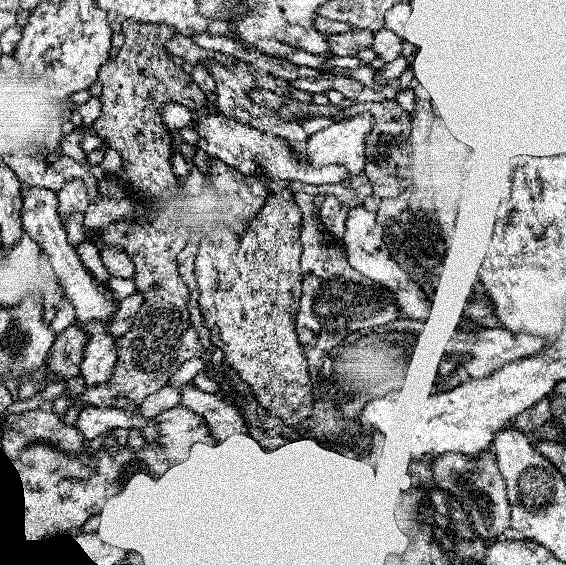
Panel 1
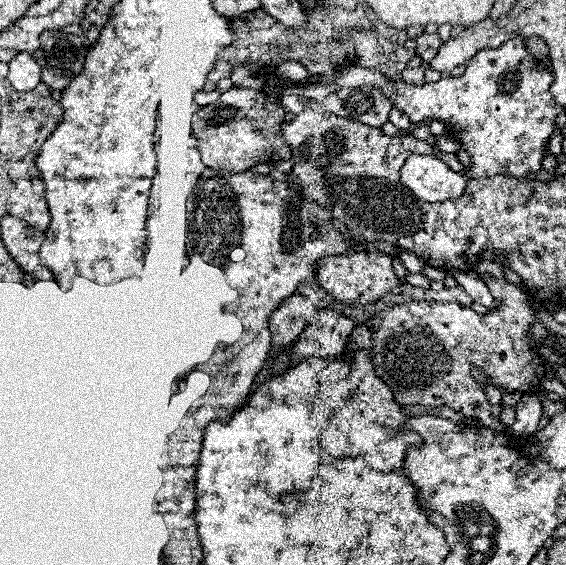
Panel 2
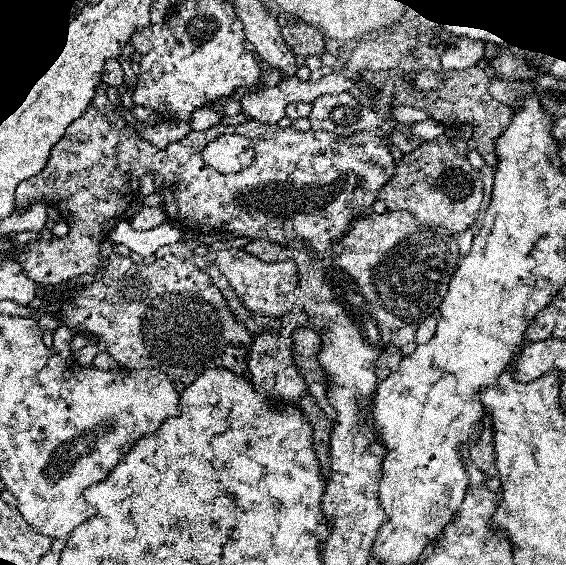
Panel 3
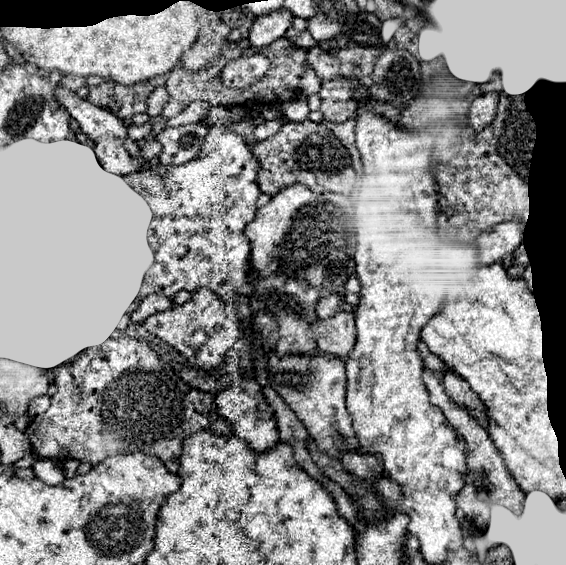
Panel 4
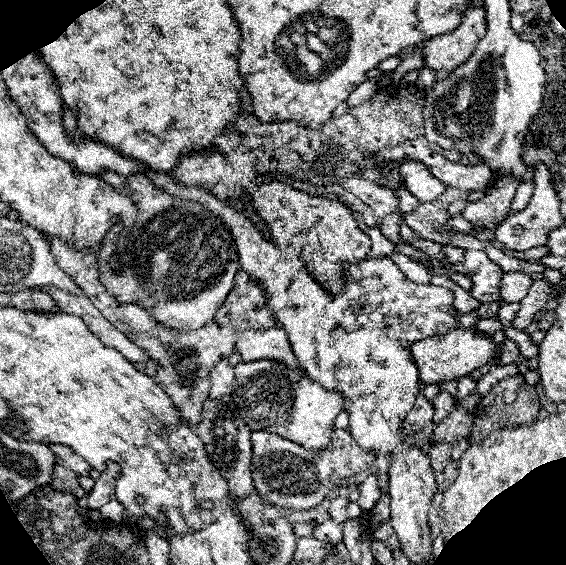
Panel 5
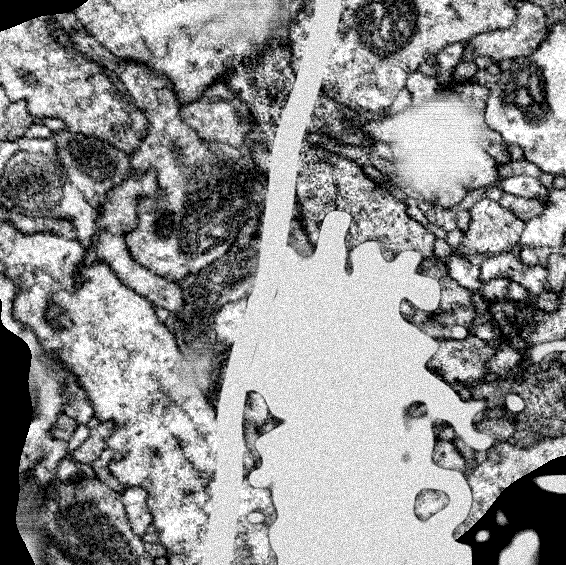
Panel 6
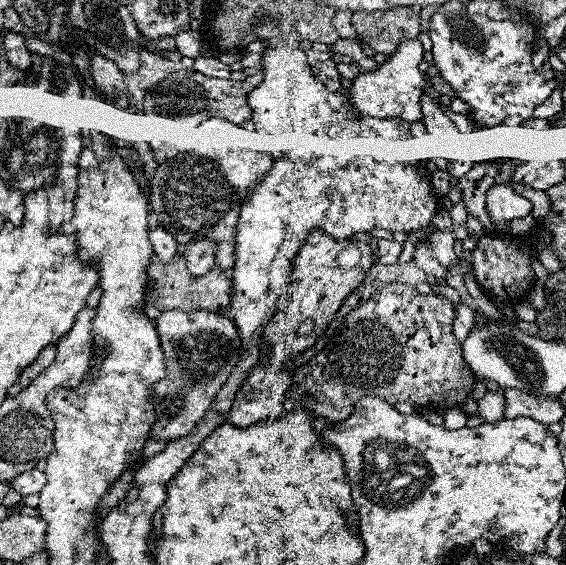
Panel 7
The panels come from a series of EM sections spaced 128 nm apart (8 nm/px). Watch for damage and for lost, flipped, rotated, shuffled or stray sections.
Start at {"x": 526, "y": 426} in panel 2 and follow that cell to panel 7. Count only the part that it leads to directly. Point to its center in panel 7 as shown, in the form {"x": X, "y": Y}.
{"x": 454, "y": 419}

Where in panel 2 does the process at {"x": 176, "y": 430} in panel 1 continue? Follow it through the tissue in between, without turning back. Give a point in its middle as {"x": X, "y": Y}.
{"x": 498, "y": 497}

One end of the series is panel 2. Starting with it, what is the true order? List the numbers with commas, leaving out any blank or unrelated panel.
2, 3, 4, 7, 5, 6, 1

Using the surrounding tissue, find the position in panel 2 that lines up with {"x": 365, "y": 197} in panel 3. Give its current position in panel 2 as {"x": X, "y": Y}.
{"x": 293, "y": 163}

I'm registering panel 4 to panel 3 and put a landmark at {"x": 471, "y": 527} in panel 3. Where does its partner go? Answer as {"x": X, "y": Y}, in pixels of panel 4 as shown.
{"x": 487, "y": 451}

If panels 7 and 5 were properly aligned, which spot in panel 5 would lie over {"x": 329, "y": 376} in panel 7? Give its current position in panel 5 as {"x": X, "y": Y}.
{"x": 296, "y": 159}

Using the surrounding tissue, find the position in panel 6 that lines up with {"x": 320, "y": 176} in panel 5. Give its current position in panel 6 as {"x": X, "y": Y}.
{"x": 381, "y": 162}

